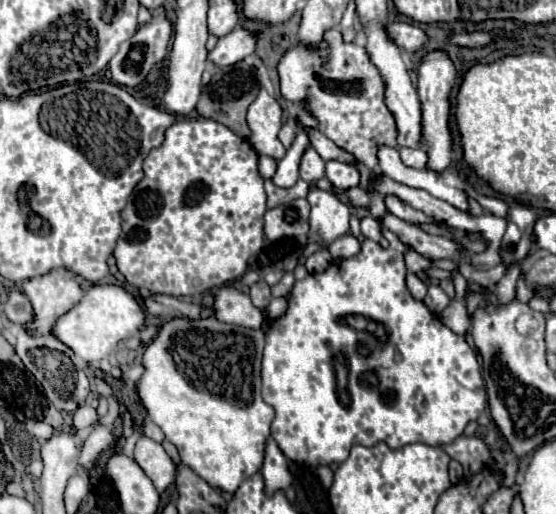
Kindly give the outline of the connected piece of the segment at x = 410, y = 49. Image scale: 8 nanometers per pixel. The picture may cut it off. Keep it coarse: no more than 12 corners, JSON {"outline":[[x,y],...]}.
{"outline":[[388,23],[386,33],[402,51],[418,53],[428,43],[420,27]]}

